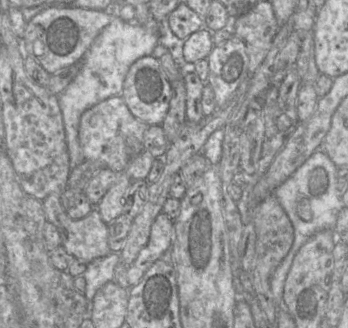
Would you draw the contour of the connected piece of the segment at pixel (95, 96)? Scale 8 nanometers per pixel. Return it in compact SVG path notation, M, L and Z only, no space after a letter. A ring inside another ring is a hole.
M114 16L95 38L80 61L81 67L78 74L68 87L58 94L71 169L85 160L79 141L82 114L110 97L121 95L130 66L141 57L151 55L158 43L158 31L149 31L138 24L130 24L119 16Z

